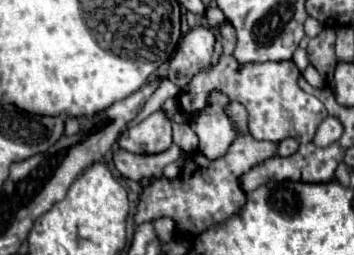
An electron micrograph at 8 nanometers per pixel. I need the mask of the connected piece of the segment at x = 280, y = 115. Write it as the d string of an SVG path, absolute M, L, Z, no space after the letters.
M224 24L222 26L222 44L224 44L224 52L220 56L218 66L202 70L200 74L196 74L196 78L192 78L192 82L180 90L178 94L178 102L180 102L180 110L184 110L186 114L196 114L200 108L206 106L208 100L208 92L210 90L220 90L224 92L230 100L240 102L246 112L248 112L248 130L256 140L270 140L270 142L282 142L286 138L294 138L298 142L312 142L316 128L322 124L322 120L326 120L326 108L324 104L312 96L306 94L300 86L298 86L298 68L294 62L264 62L264 64L256 64L256 66L236 66L236 60L232 58L232 50L234 50L234 30L232 26Z

